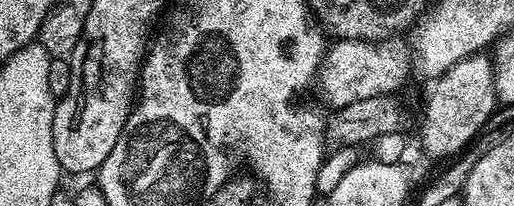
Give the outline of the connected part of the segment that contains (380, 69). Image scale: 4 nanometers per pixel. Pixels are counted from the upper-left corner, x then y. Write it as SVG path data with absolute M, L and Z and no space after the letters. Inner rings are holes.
M384 38L382 41L368 41L365 39L341 39L326 48L323 62L319 65L317 88L328 103L328 108L338 109L349 105L353 101L365 101L369 97L389 95L398 92L398 87L411 75L411 55L407 47L399 39Z

